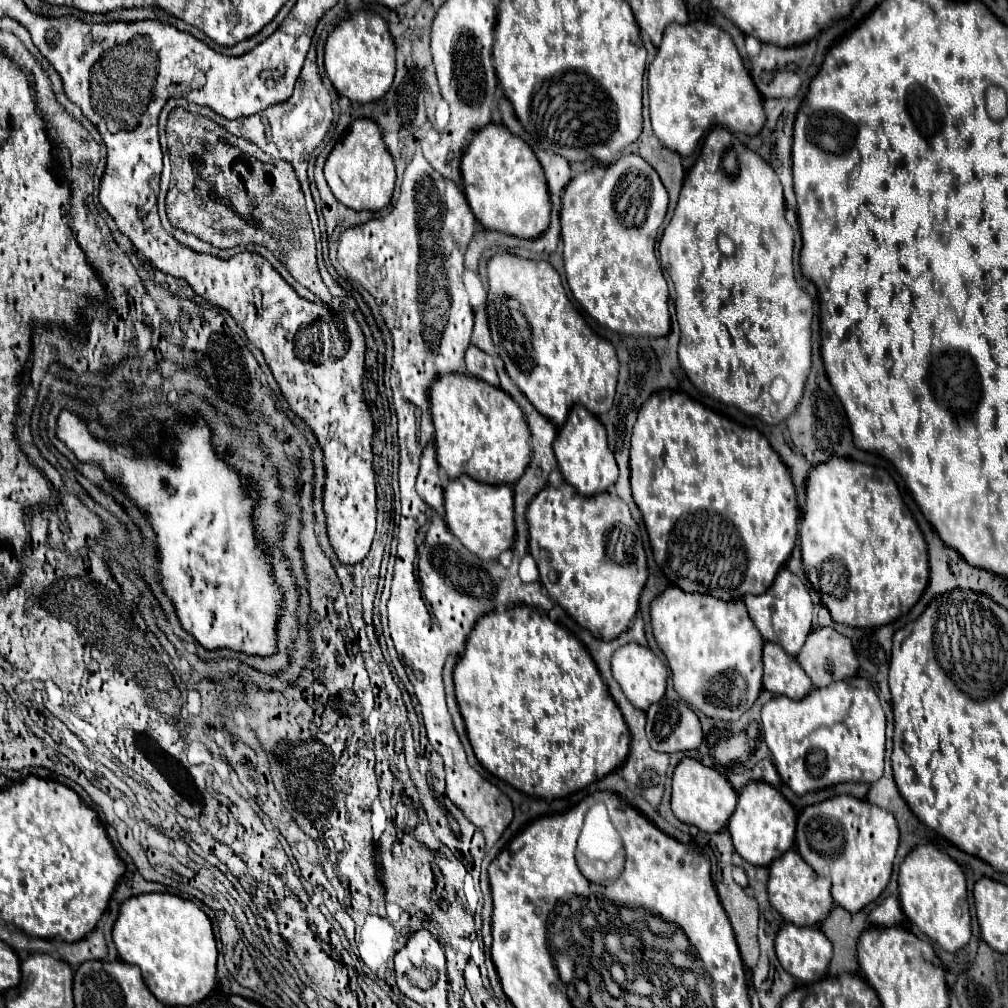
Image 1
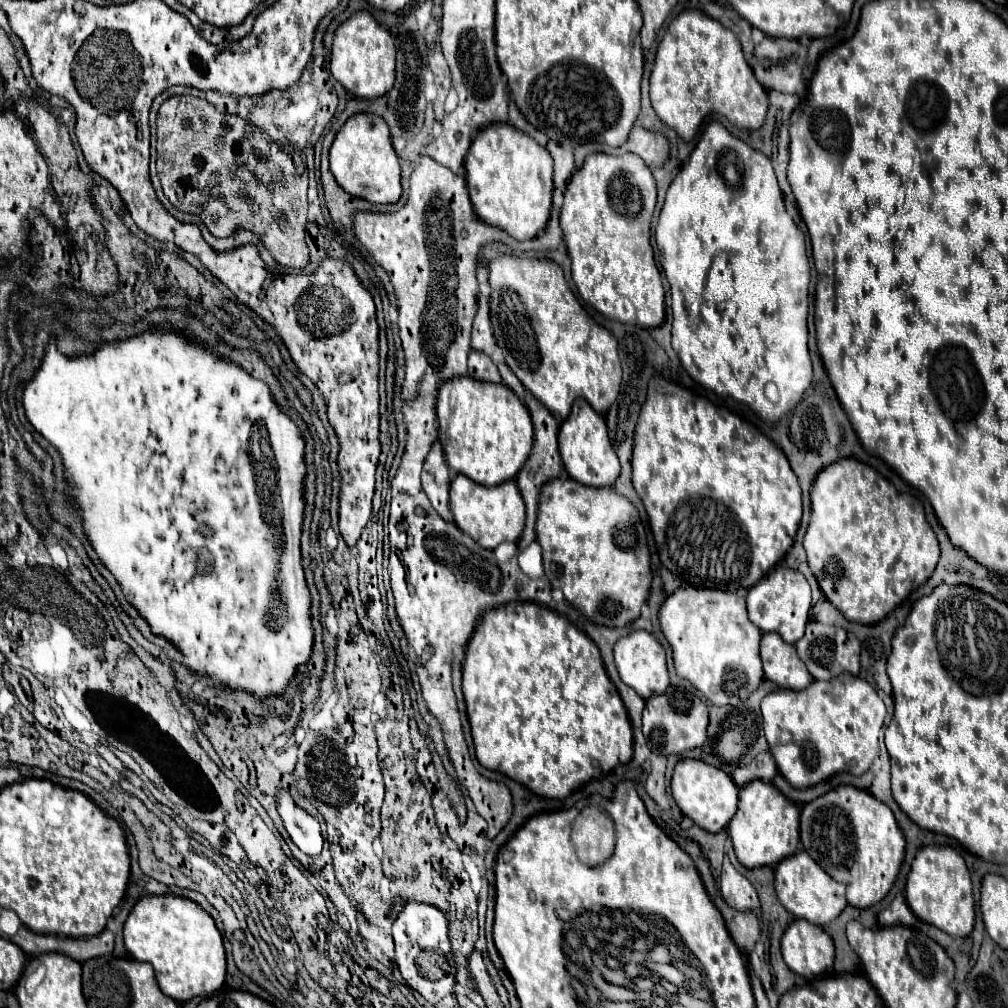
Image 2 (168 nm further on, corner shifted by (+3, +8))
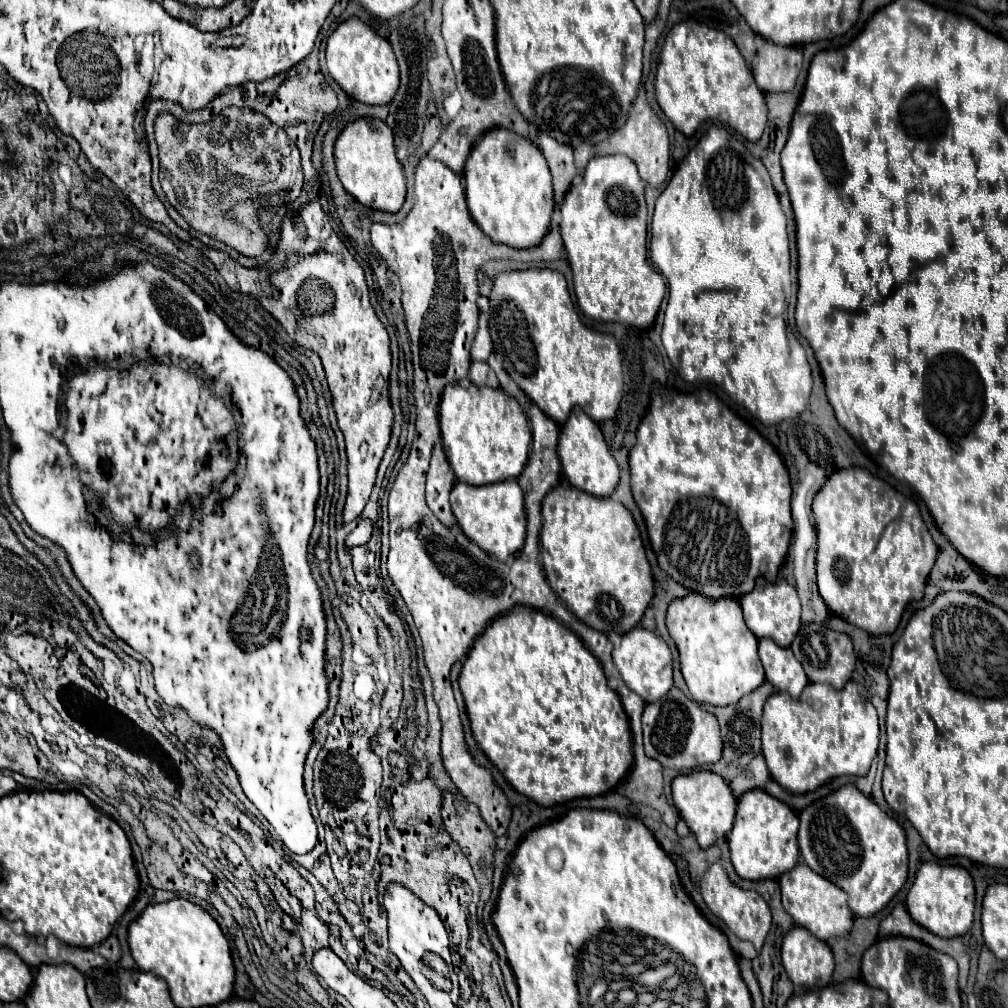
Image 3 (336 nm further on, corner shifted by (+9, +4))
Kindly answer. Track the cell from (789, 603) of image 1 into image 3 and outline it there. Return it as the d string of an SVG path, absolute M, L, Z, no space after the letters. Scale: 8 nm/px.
M764 578L756 580L756 588L740 598L740 606L744 610L746 626L758 636L758 638L772 638L778 646L790 646L796 632L800 630L800 600L786 580L778 578L774 584L766 582Z

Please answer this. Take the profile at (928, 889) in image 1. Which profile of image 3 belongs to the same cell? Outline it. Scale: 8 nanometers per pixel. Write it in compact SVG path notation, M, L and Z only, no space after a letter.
M924 862L916 874L916 880L908 892L906 908L920 926L936 936L956 938L966 934L974 922L974 882L962 866L942 866L936 862Z

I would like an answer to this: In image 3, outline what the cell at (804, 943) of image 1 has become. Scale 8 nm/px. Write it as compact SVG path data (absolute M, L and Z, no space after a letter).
M794 926L782 942L782 964L796 986L828 986L834 972L834 958L828 944L816 940L806 928Z

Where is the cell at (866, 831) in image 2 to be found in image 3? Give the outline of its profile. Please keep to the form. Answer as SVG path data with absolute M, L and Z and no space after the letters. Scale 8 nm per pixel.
M846 784L834 794L810 804L800 812L800 854L802 860L820 876L836 884L848 894L848 906L856 916L872 916L886 908L886 904L900 892L908 880L908 850L904 828L890 818L886 812L880 812L872 804L870 796L864 796L854 784Z

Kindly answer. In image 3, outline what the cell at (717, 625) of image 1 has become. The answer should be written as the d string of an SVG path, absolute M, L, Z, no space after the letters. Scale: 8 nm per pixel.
M698 594L674 600L668 606L666 626L680 652L680 666L690 694L700 704L728 706L754 692L764 682L758 658L758 638L744 624L742 608L734 598L706 600Z

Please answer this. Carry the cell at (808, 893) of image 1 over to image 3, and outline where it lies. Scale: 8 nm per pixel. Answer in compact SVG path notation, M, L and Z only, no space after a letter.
M798 864L794 870L782 874L778 882L782 888L782 904L798 926L808 928L818 940L824 942L836 936L848 936L852 930L854 914L848 908L848 896L844 890L812 872L806 864Z

